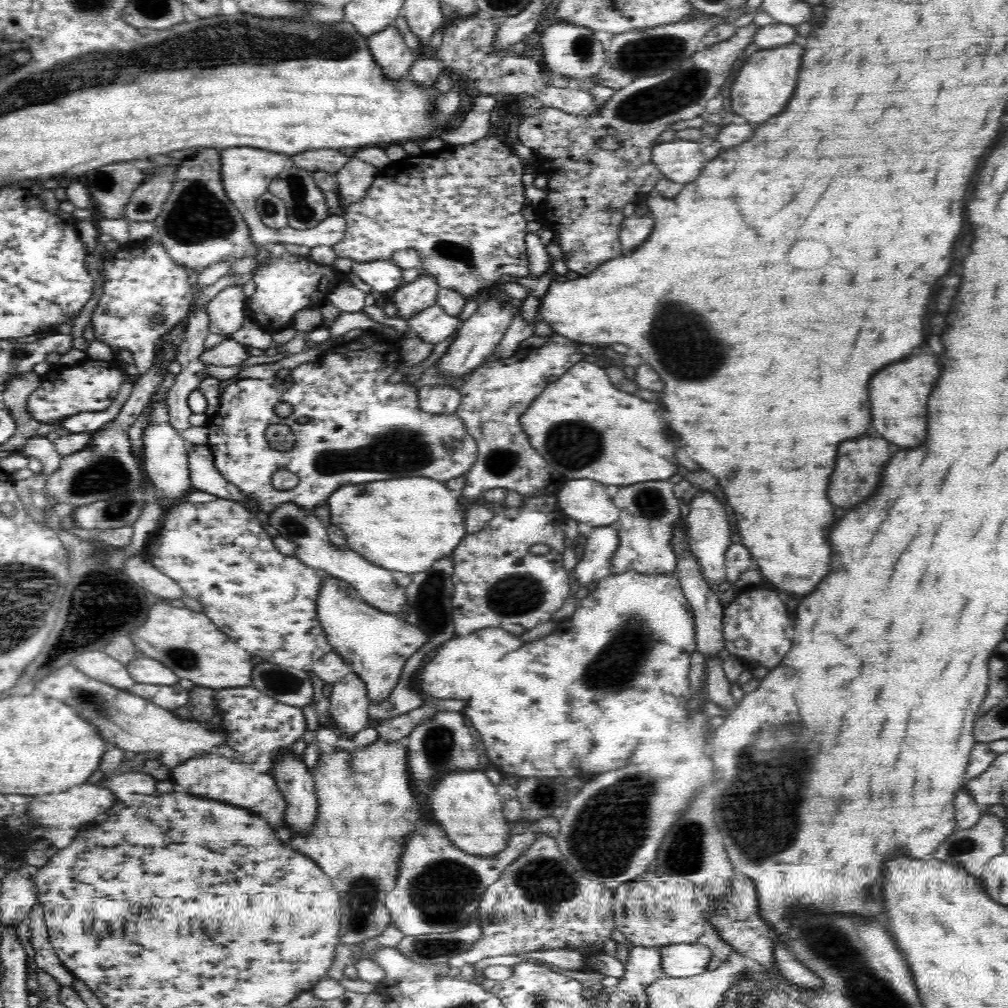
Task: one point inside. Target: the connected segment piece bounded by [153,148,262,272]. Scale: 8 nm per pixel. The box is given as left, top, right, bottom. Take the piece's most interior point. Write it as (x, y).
(199, 225)

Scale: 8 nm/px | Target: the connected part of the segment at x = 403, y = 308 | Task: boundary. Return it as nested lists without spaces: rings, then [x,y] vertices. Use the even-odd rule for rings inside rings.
[[[419,274],[414,282],[403,284],[394,294],[393,302],[398,309],[398,317],[408,320],[413,314],[434,306],[441,287],[436,279]]]

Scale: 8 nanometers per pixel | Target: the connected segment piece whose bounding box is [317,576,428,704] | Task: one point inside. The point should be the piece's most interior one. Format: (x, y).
(376, 644)

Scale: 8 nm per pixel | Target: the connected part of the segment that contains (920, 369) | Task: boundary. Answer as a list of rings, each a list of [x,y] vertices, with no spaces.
[[[910,356],[908,360],[900,360],[900,364],[888,364],[888,368],[882,368],[872,376],[868,390],[870,390],[870,408],[872,408],[872,426],[878,436],[902,446],[912,448],[924,442],[926,438],[926,400],[934,388],[934,382],[940,376],[940,360],[938,356]]]

